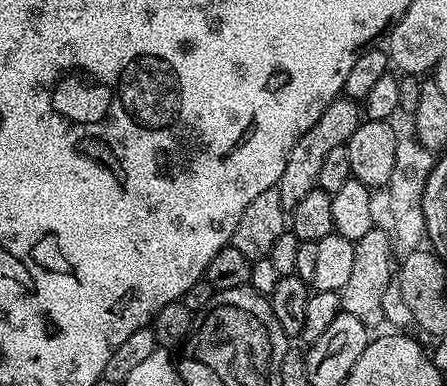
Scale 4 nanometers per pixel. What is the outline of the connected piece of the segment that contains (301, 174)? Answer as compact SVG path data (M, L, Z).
M339 96L332 104L328 104L328 108L324 108L324 116L320 116L320 120L316 120L316 124L312 124L312 128L308 128L308 132L304 132L300 140L296 140L296 148L292 148L288 164L284 164L284 172L276 187L280 192L280 204L284 204L288 212L294 210L296 204L300 204L304 196L308 196L308 192L316 189L320 168L324 164L324 159L328 157L328 152L332 152L332 148L345 146L352 132L356 132L359 121L359 103L345 96Z

